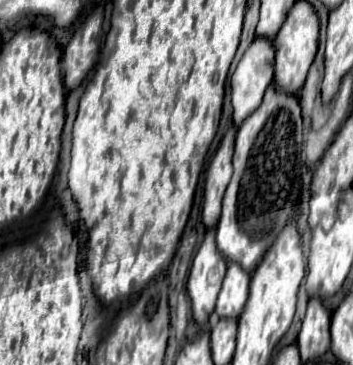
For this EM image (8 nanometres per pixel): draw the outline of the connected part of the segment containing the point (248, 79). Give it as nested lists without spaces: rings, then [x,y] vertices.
[[[256,37],[232,75],[232,107],[236,127],[240,127],[244,119],[260,107],[264,91],[268,89],[272,79],[274,79],[272,41]]]

